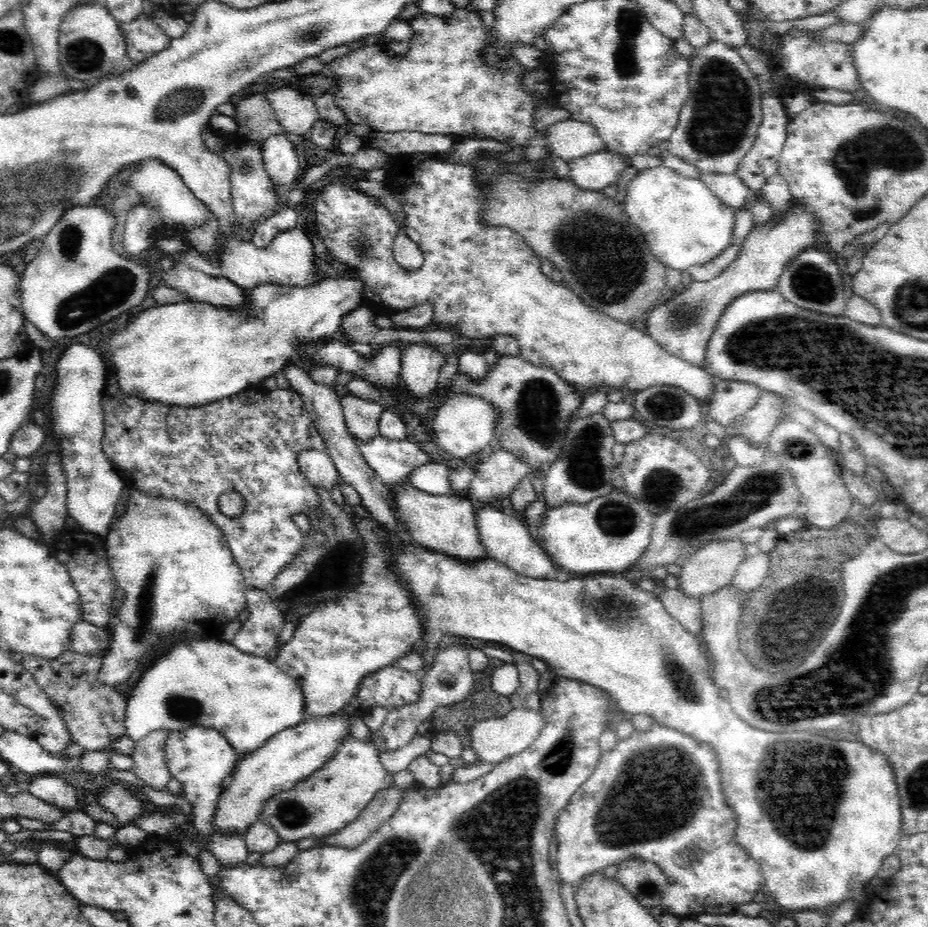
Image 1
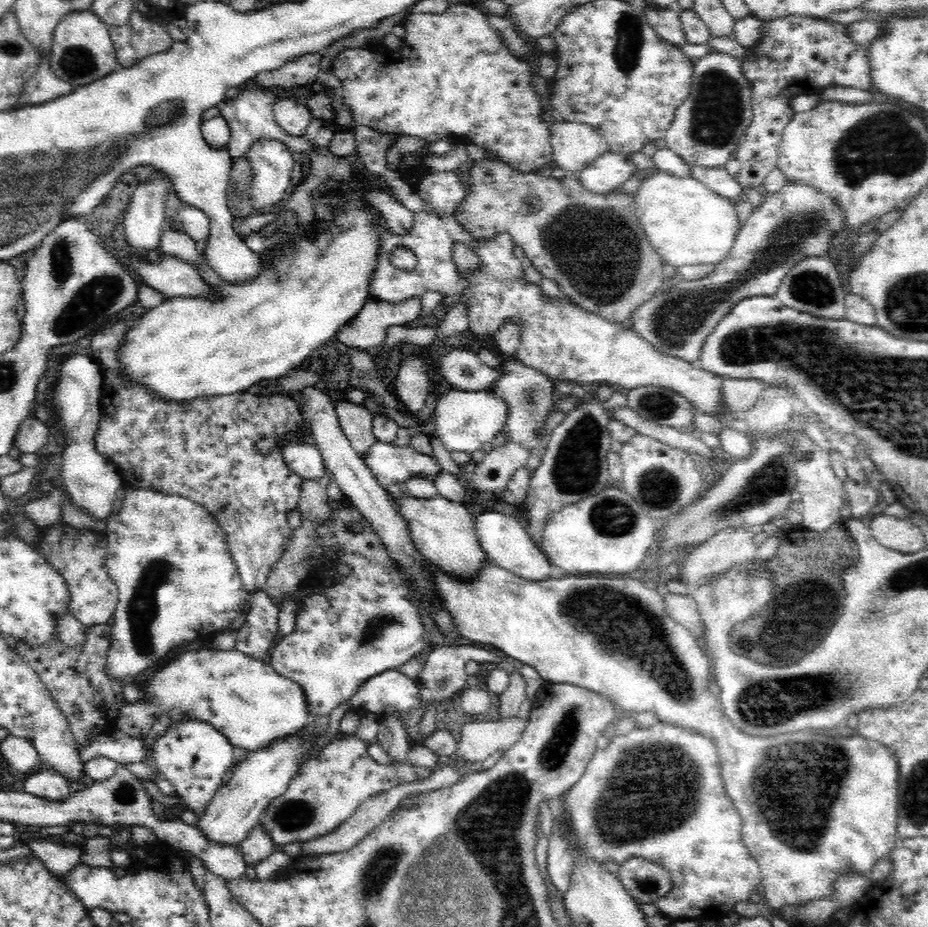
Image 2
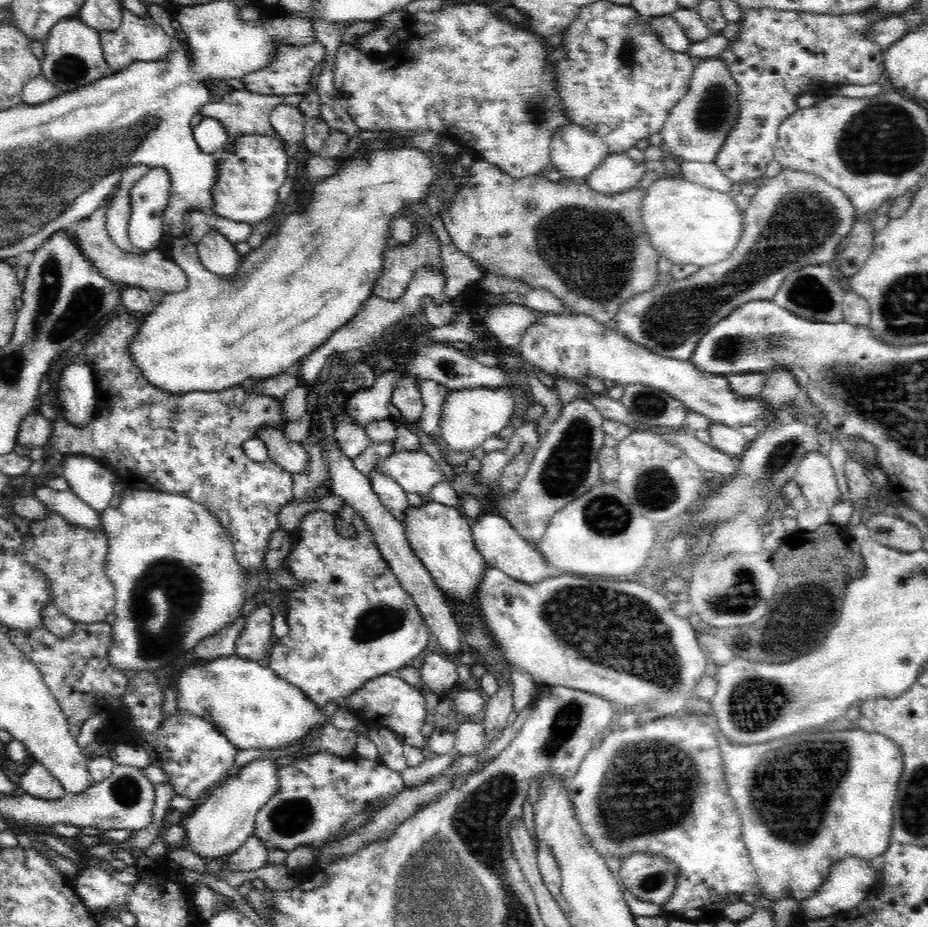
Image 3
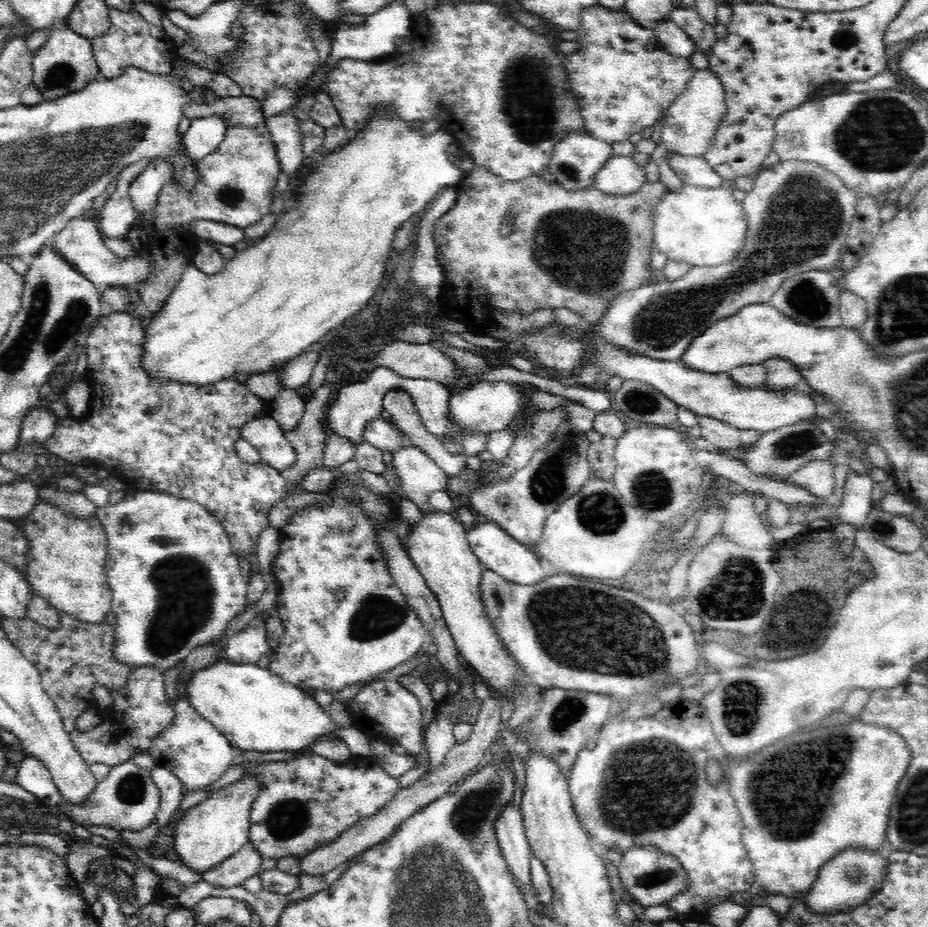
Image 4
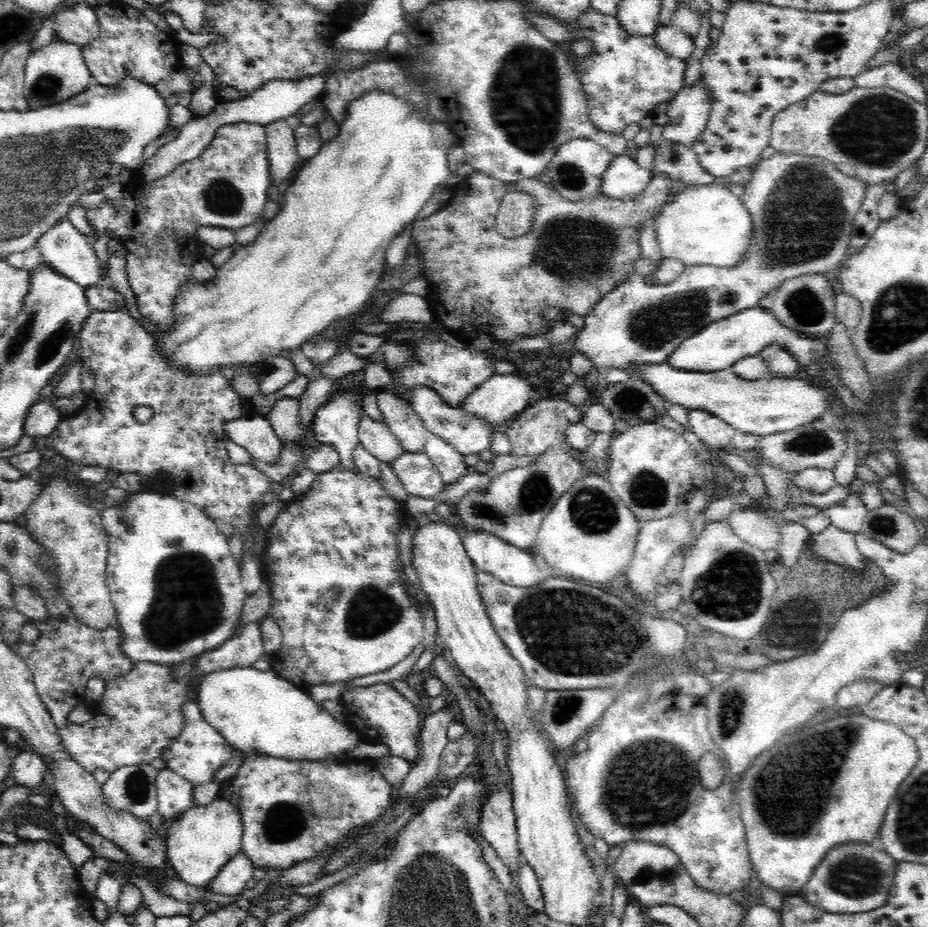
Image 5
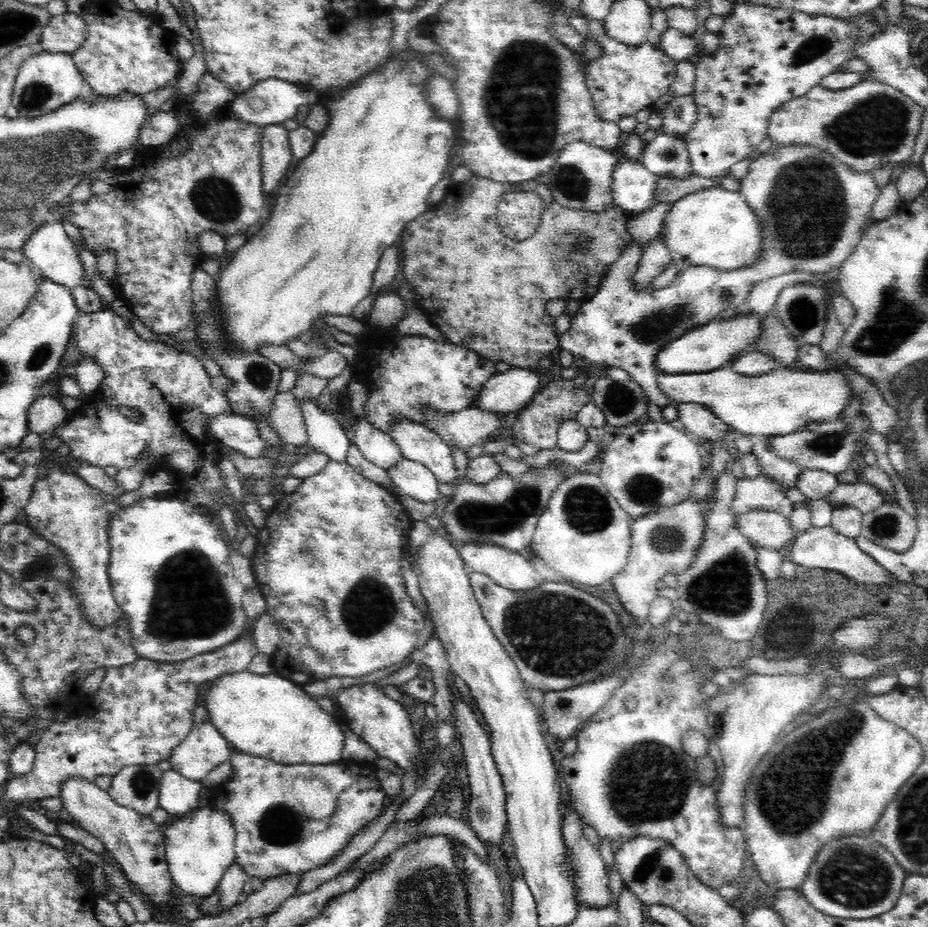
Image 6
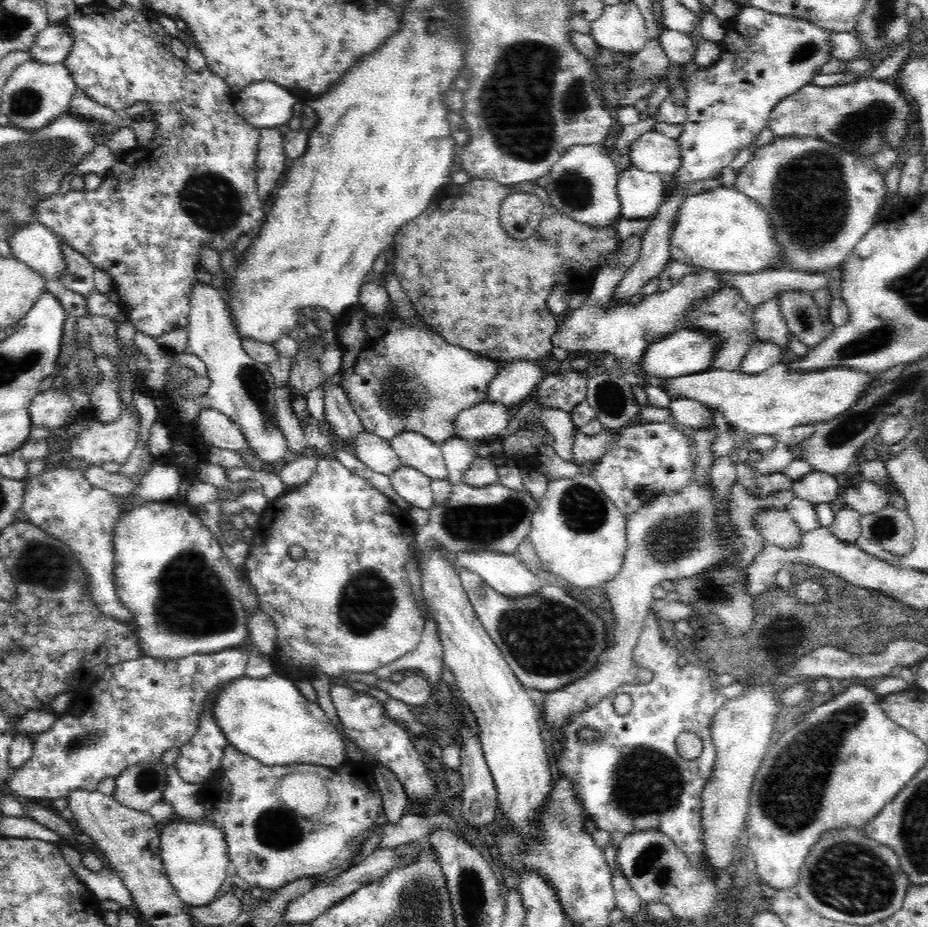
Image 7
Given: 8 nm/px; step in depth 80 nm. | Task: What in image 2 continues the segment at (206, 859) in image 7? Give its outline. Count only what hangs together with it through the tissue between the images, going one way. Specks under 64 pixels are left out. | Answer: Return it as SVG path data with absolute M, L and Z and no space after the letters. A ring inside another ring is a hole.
M302 729L277 738L260 750L252 751L245 760L237 762L232 768L225 784L214 794L195 826L216 843L239 846L248 833L259 824L266 807L273 799L286 792L290 780L298 774L300 767L308 762L308 752L312 750L316 740L316 733Z

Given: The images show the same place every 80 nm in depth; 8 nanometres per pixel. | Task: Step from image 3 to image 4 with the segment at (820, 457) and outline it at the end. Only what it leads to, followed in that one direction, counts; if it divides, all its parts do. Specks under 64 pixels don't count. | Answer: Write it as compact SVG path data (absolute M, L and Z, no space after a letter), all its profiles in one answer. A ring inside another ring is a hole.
M814 460L793 473L788 480L818 498L828 498L834 492L833 466L829 460Z

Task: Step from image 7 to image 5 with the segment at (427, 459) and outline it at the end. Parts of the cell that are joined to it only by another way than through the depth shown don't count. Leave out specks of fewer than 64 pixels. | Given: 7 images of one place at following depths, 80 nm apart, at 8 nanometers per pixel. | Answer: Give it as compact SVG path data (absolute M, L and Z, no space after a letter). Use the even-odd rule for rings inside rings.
M384 390L377 393L377 404L382 412L383 421L390 427L390 431L396 435L396 438L400 439L404 450L412 453L424 453L424 456L432 461L436 471L440 473L444 484L452 485L469 472L468 466L464 463L464 455L460 454L450 443L432 434L424 426L422 419L417 416L411 403L394 395L392 391Z

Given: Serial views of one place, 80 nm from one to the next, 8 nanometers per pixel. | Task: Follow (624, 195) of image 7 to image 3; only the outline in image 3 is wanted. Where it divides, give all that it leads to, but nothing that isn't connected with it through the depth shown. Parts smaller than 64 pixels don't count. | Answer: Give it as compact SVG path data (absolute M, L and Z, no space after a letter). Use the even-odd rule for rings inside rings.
M611 153L597 170L588 174L586 184L601 194L624 193L638 185L647 169L624 153Z

